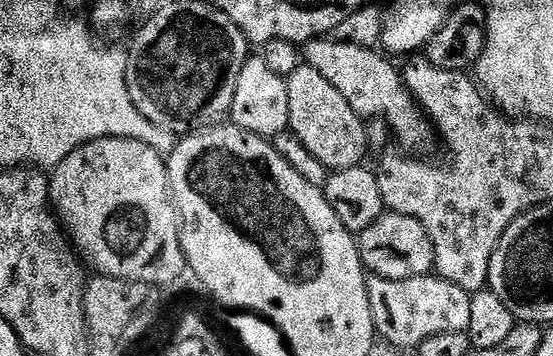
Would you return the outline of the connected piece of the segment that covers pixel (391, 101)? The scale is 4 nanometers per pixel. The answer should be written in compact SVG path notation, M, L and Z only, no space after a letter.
M324 37L314 39L304 46L303 59L306 64L315 67L315 71L319 71L319 75L323 75L323 79L327 79L327 83L331 83L331 87L335 87L335 91L347 99L347 103L351 103L351 111L363 119L378 117L379 120L386 121L402 145L398 145L402 150L421 155L435 141L435 130L429 118L405 86L402 70L398 66L396 69L388 56L373 49Z

